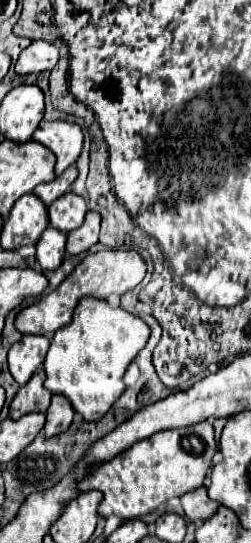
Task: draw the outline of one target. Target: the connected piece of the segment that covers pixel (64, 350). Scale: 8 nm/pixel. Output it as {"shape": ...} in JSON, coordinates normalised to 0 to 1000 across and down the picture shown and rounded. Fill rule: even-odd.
{"shape":[[[335,547],[295,569],[287,595],[231,606],[199,628],[175,665],[175,713],[215,727],[255,727],[343,775],[398,775],[494,724],[494,687],[574,643],[590,621],[598,602],[550,580],[478,565],[454,569],[406,551]]]}

